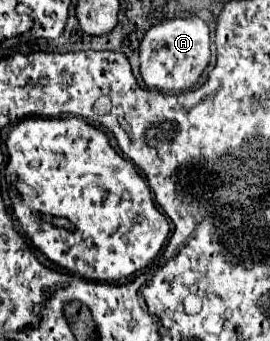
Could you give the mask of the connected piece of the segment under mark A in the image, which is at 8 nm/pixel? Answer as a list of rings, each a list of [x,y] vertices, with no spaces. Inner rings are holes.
[[[198,17],[174,19],[154,25],[146,31],[140,43],[140,75],[148,89],[158,91],[188,91],[202,77],[210,63],[210,29]]]

